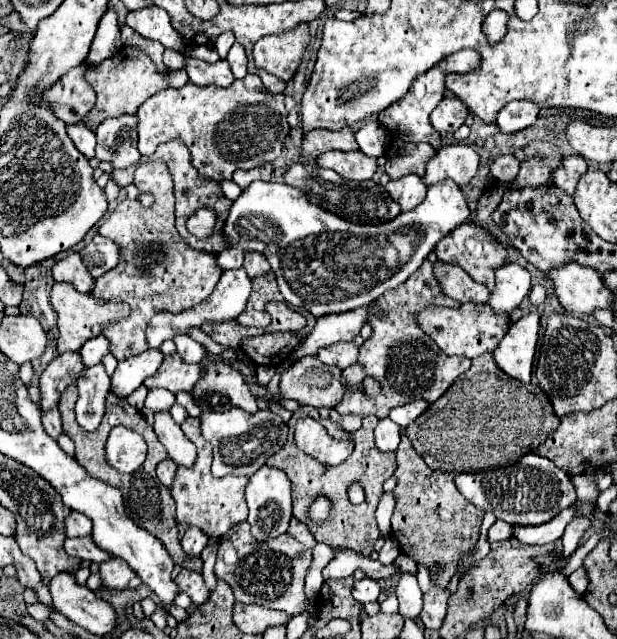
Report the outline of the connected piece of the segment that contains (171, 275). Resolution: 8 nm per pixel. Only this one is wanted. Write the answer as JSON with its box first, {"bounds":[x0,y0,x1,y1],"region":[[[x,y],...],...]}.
{"bounds":[93,161,221,361],"region":[[[149,161],[137,167],[135,185],[139,191],[155,197],[151,207],[139,203],[119,203],[115,211],[105,217],[99,225],[99,233],[115,241],[121,249],[121,263],[101,275],[95,281],[93,295],[103,299],[121,299],[131,307],[131,315],[121,323],[111,325],[103,335],[111,343],[111,353],[123,361],[139,355],[147,349],[145,327],[157,311],[185,311],[209,299],[217,279],[221,277],[221,267],[217,267],[217,257],[213,253],[191,249],[175,229],[175,199],[173,181],[161,161]]]}

